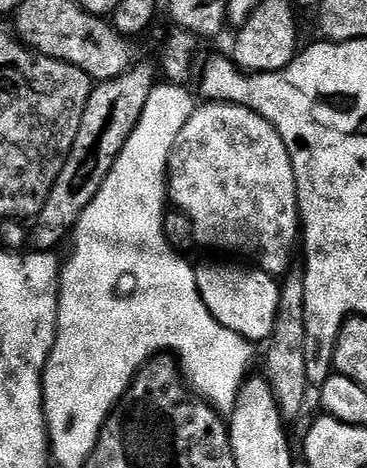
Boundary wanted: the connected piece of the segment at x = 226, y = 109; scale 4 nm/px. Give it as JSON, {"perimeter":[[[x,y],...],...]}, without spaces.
{"perimeter":[[[216,101],[197,105],[168,156],[166,196],[190,218],[195,243],[217,248],[220,254],[233,252],[236,255],[233,257],[243,258],[277,278],[283,277],[293,267],[292,247],[295,244],[297,247],[298,233],[301,231],[294,170],[278,130],[274,130],[274,126],[270,126],[270,122],[266,122],[266,118],[257,112],[237,104]]]}

